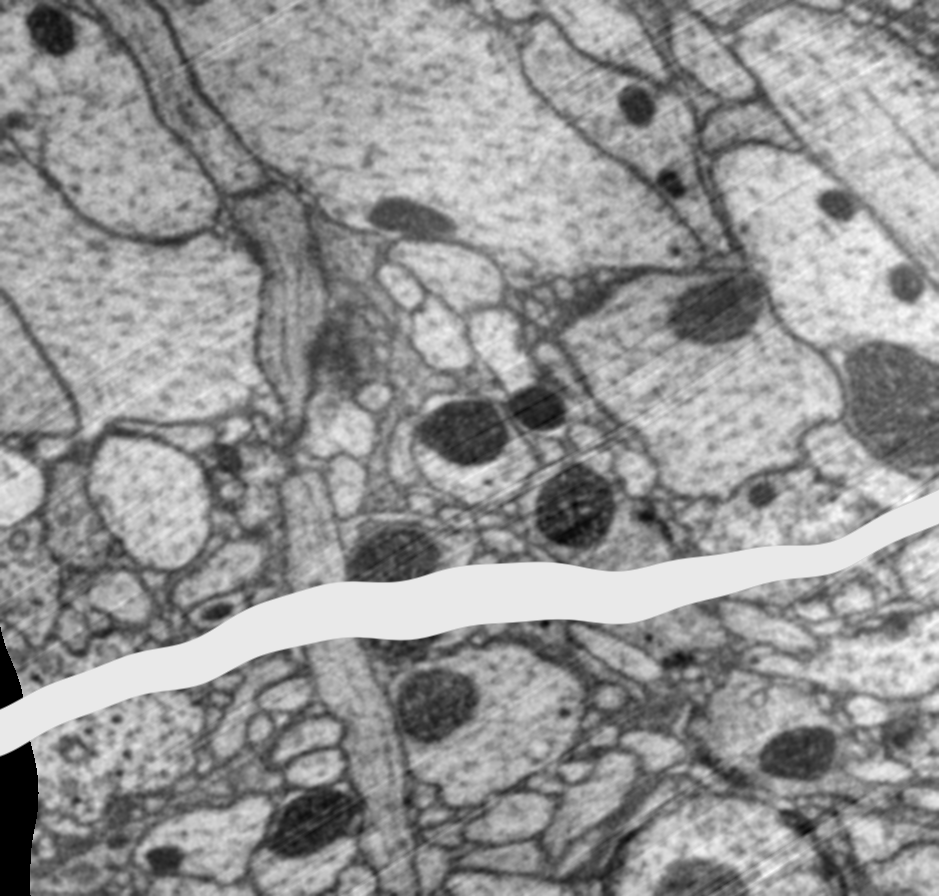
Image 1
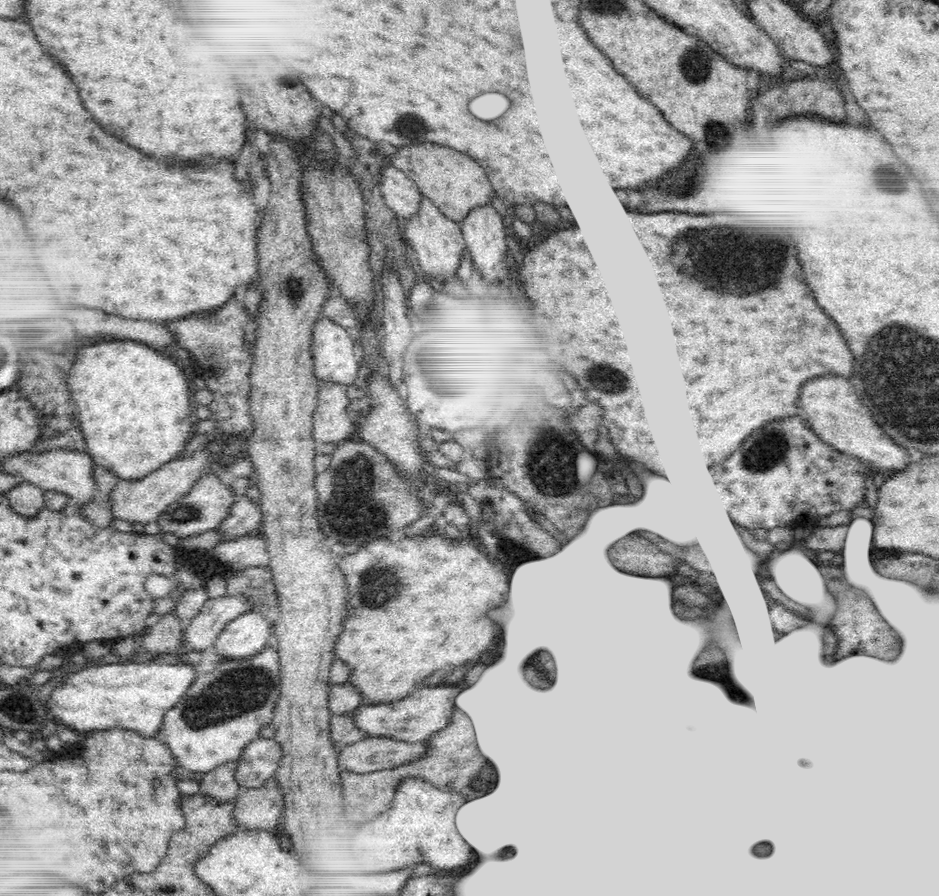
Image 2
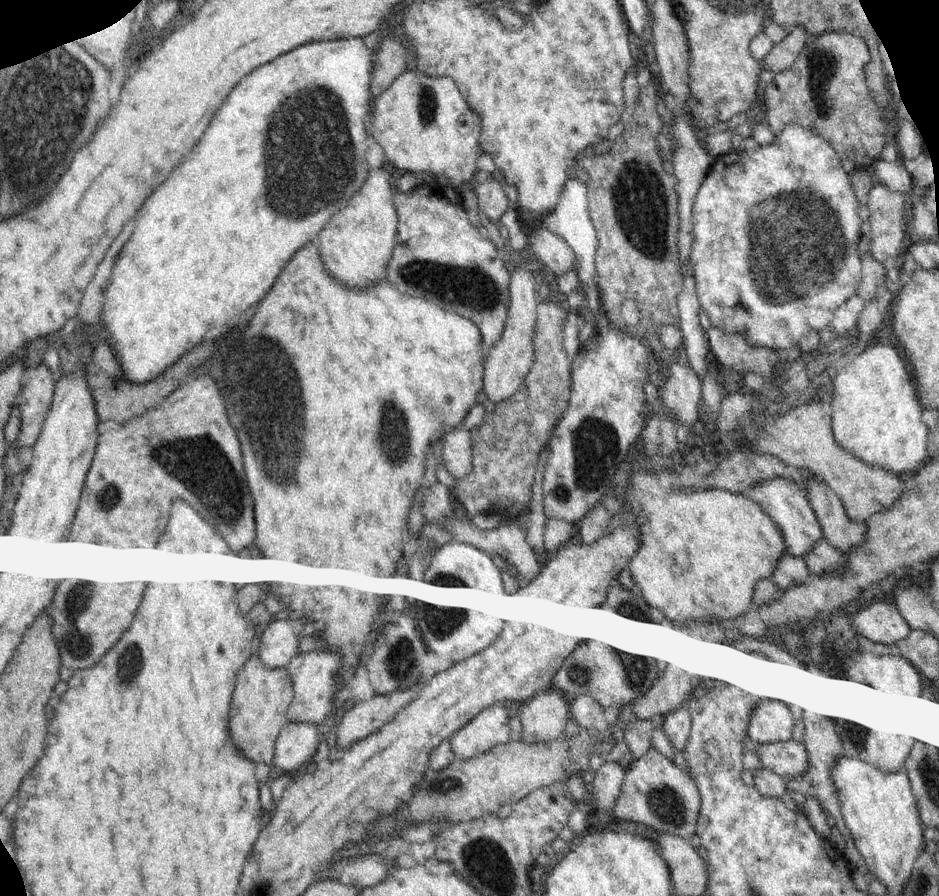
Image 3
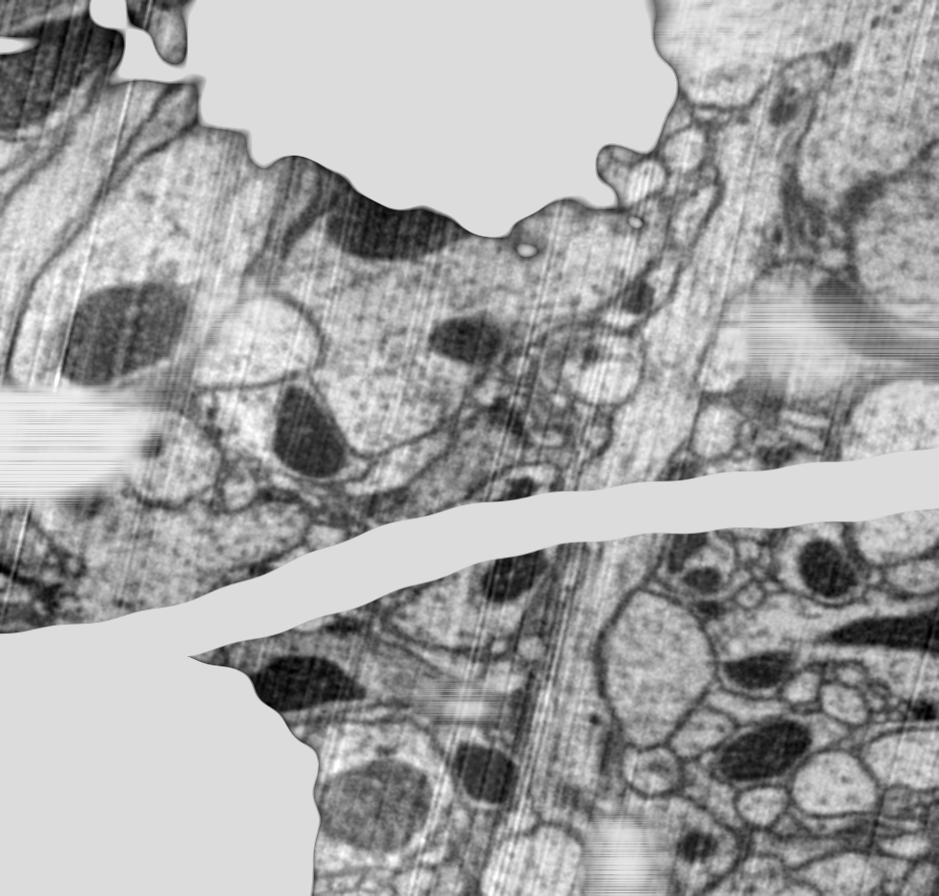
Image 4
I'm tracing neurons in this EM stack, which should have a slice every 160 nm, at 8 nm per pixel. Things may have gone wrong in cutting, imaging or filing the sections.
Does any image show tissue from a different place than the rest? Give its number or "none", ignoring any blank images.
none

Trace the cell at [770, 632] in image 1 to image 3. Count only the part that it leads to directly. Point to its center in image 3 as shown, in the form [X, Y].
[507, 361]

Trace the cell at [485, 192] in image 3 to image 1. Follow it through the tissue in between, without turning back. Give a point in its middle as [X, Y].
[857, 597]

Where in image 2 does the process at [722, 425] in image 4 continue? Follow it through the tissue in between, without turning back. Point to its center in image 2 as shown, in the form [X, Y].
[331, 424]

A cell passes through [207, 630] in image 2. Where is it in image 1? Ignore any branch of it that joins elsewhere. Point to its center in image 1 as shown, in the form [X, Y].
[324, 732]

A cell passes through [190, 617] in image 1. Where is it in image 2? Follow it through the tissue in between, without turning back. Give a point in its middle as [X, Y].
[205, 509]

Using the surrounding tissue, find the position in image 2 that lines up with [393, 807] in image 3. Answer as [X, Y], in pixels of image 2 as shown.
[294, 248]

